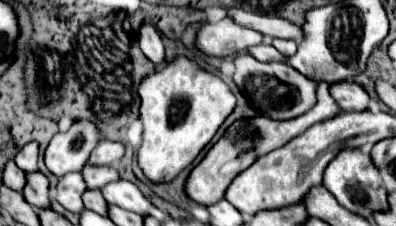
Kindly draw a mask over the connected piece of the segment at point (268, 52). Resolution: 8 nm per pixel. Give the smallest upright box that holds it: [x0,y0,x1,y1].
[247,44,287,62]

